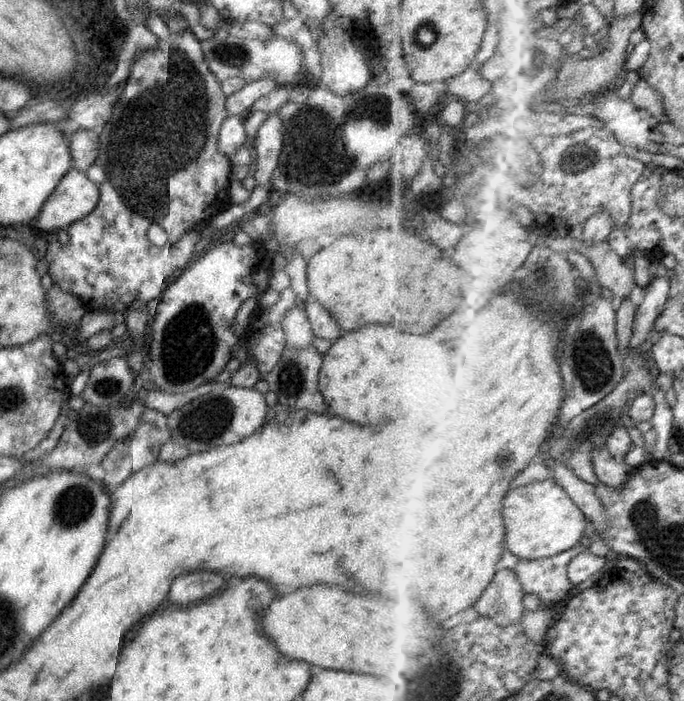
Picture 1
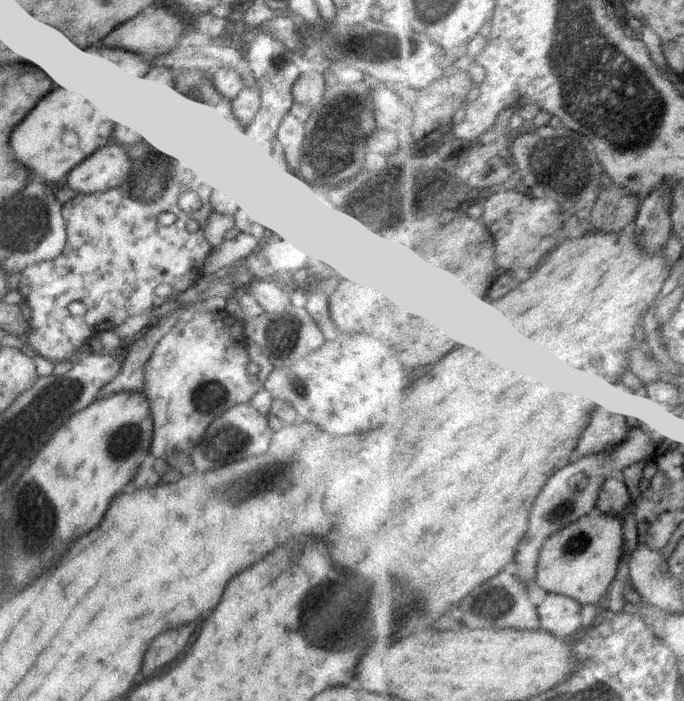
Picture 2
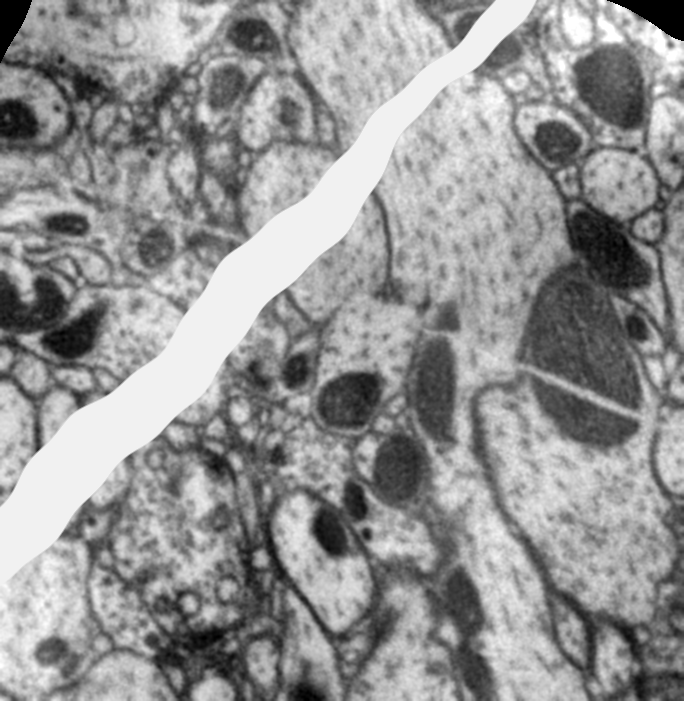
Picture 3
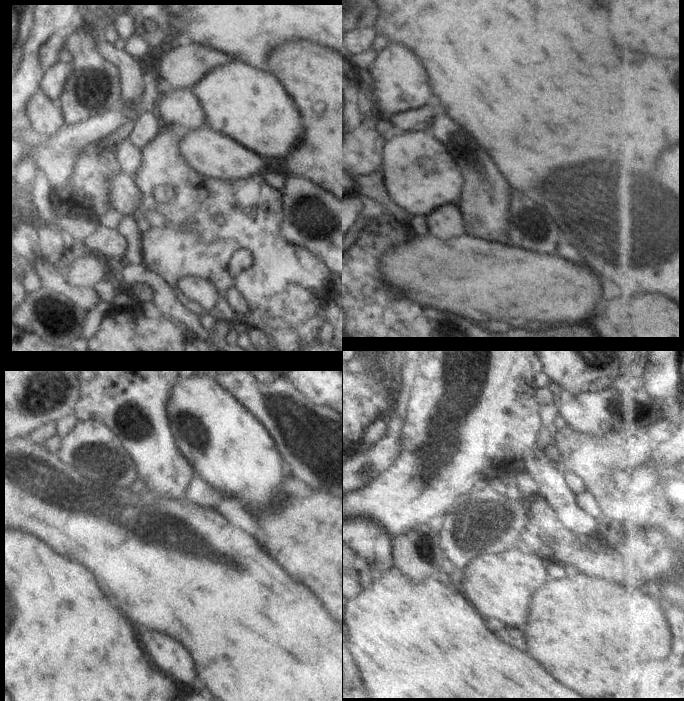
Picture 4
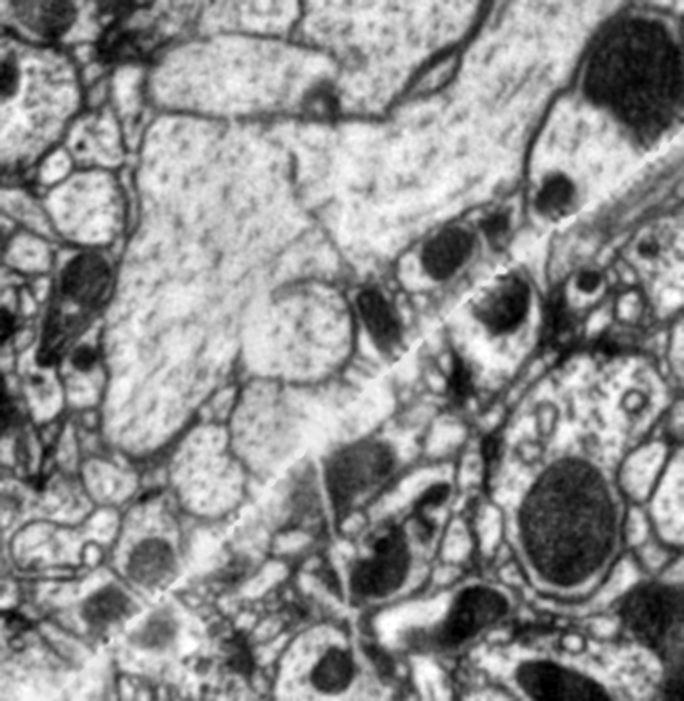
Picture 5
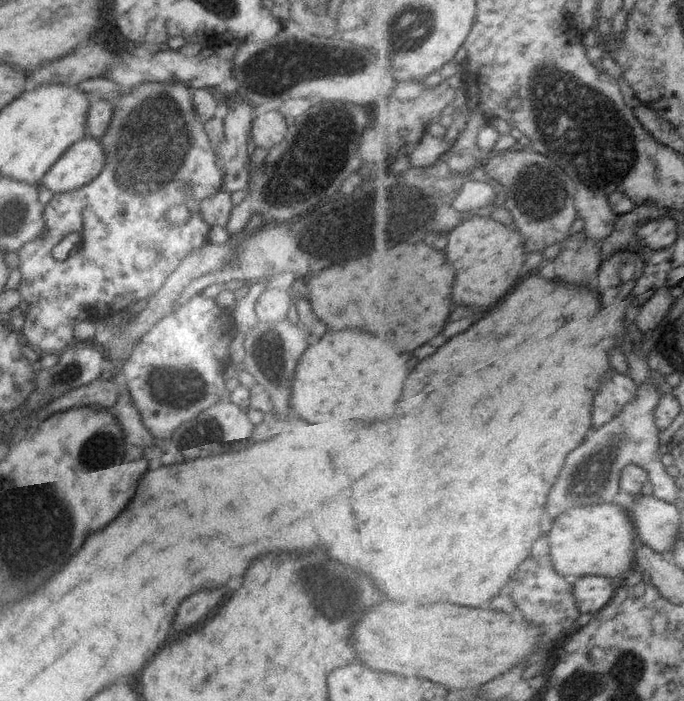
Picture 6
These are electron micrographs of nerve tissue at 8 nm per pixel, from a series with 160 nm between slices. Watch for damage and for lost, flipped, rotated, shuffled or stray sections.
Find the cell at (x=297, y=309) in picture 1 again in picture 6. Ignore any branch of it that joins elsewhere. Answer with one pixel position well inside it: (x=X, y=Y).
(x=272, y=306)

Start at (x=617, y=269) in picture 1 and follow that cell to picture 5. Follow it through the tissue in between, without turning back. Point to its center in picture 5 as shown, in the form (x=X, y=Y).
(x=105, y=483)

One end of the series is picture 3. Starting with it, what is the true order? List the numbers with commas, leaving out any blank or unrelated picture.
3, 4, 2, 6, 5, 1

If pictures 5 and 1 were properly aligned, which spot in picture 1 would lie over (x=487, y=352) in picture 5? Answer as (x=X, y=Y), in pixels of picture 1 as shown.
(x=207, y=305)

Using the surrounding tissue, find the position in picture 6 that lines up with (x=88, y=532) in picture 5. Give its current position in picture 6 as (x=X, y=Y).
(x=603, y=234)

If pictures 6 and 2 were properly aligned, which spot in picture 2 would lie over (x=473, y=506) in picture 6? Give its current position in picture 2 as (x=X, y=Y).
(x=448, y=527)

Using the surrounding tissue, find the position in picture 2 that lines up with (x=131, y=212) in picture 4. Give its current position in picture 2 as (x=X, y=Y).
(x=209, y=227)

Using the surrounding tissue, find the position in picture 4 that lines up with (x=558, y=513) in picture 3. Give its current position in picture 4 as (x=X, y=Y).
(x=70, y=610)

